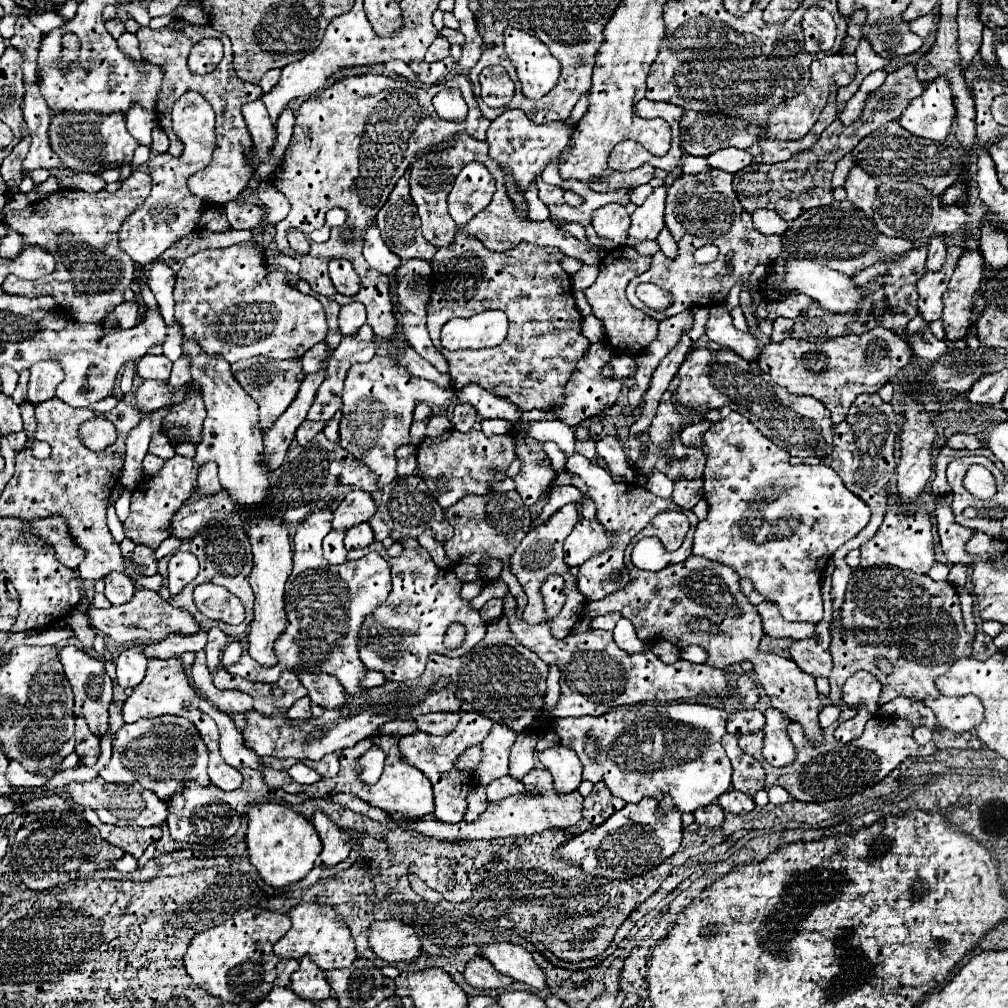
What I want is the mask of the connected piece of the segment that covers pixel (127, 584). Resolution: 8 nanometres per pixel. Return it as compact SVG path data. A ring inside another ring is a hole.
M109 572L105 576L105 596L111 604L119 606L119 604L129 602L133 592L135 592L135 584L125 574Z

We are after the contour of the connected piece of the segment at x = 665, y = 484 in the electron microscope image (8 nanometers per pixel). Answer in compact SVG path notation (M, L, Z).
M661 472L652 474L647 479L645 485L653 494L657 494L657 496L661 496L661 498L671 498L671 496L673 496L673 486L675 486L675 482L669 480L669 478L664 474L661 474Z

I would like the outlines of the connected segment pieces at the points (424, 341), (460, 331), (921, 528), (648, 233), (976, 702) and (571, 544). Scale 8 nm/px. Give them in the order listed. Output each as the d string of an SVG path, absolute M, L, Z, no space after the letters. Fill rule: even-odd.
M411 258L407 262L403 262L397 270L395 270L395 300L397 300L397 312L399 312L399 320L401 320L401 330L405 334L405 340L417 350L417 354L421 354L425 360L429 360L439 372L447 372L447 360L443 360L443 354L433 346L429 332L427 332L427 300L431 298L431 280L433 276L433 268L431 262L423 260L423 258Z
M479 312L471 318L453 318L441 330L441 346L447 350L489 348L507 336L507 316L503 312Z
M889 494L889 510L885 514L883 524L879 526L877 534L873 540L865 542L861 548L861 566L875 566L875 564L891 564L897 568L913 570L917 574L927 574L931 566L935 564L935 554L933 554L933 534L931 534L931 520L927 514L927 508L911 504L903 506L897 502L897 506L891 504L891 494Z
M655 188L653 194L635 210L631 216L631 228L629 228L629 240L627 246L633 246L635 240L655 240L661 232L663 224L663 212L665 212L665 188Z
M939 696L937 700L925 700L945 730L953 734L973 732L985 716L985 708L977 696Z
M579 520L565 540L565 564L581 566L591 556L599 556L615 544L615 534L607 532L599 522Z

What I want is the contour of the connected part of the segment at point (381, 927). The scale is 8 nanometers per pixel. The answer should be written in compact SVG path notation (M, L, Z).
M399 920L375 922L369 928L369 946L371 950L391 962L411 962L421 952L421 942L415 930Z

